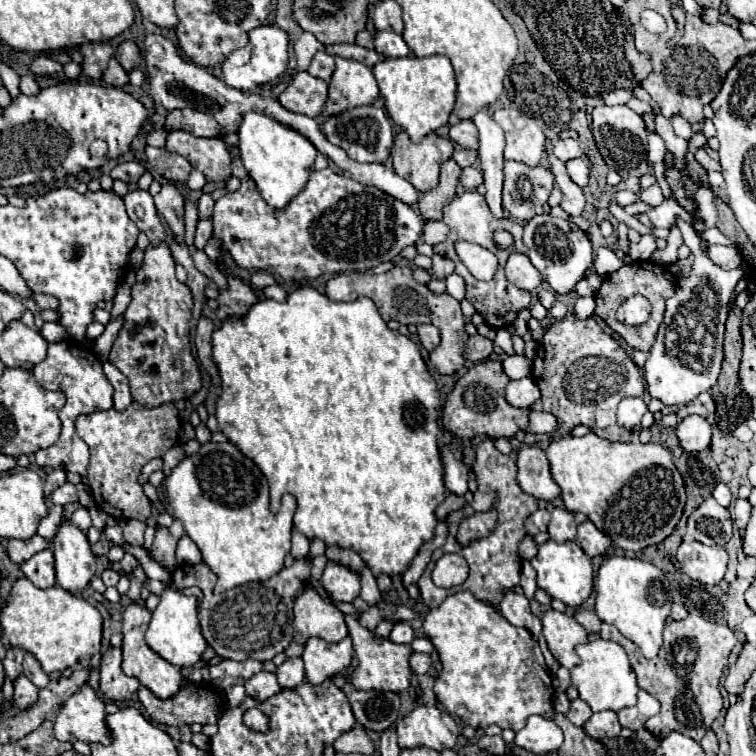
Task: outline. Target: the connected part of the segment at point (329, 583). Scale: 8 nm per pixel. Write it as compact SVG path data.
M333 560L327 562L321 582L327 594L337 602L353 602L361 592L361 574Z

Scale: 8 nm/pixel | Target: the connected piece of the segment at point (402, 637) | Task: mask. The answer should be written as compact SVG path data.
M397 622L389 634L389 640L395 644L411 644L411 640L415 638L413 628L407 622Z

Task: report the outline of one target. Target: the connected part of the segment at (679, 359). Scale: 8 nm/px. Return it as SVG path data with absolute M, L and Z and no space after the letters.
M677 218L675 226L681 230L685 244L695 256L695 262L691 274L677 282L675 294L667 300L665 320L659 326L655 344L649 350L643 374L651 398L657 398L669 406L683 406L693 402L701 392L711 390L717 382L723 362L723 334L729 312L729 298L737 280L747 274L749 266L743 260L733 270L719 268L709 260L707 254L703 254L701 238L695 234L691 224L687 224L683 218Z

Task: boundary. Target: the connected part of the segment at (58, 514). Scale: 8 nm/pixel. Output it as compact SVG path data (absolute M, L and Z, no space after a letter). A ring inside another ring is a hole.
M53 506L49 510L49 514L41 520L37 534L43 536L45 540L53 540L55 532L57 532L57 526L61 524L61 520L63 520L63 506Z

